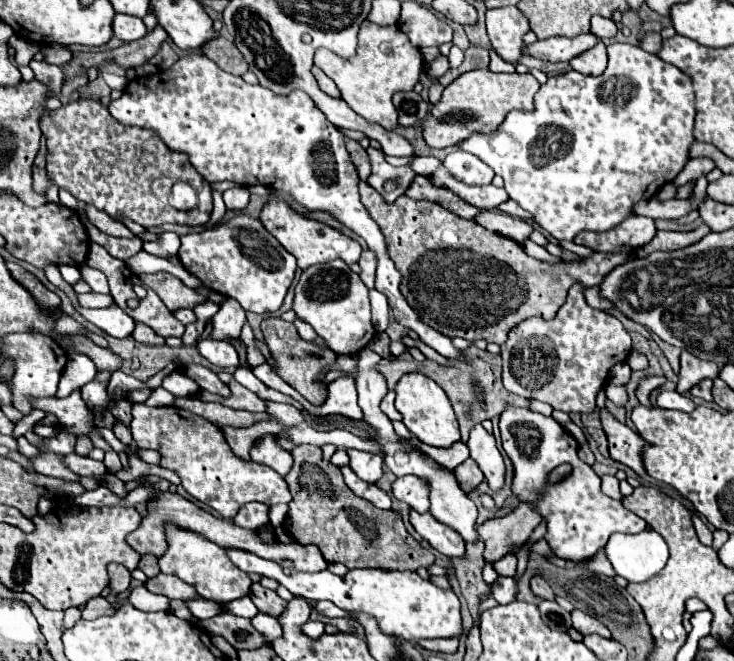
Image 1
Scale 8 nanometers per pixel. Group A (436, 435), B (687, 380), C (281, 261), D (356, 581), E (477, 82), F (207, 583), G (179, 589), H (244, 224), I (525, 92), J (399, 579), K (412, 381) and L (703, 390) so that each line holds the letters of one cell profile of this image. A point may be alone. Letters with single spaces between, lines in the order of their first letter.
A K
B
C H
D J
E I
F
G
L

